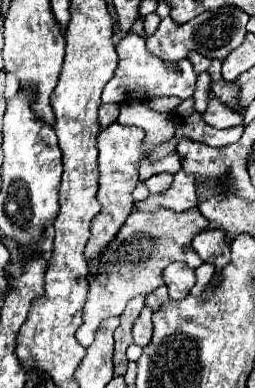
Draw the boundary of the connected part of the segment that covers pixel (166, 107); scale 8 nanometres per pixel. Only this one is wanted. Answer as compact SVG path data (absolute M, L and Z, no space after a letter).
M161 96L161 98L151 98L147 100L149 108L151 110L157 110L159 113L171 114L175 110L175 106L179 104L181 100L179 98L173 98L173 96Z

